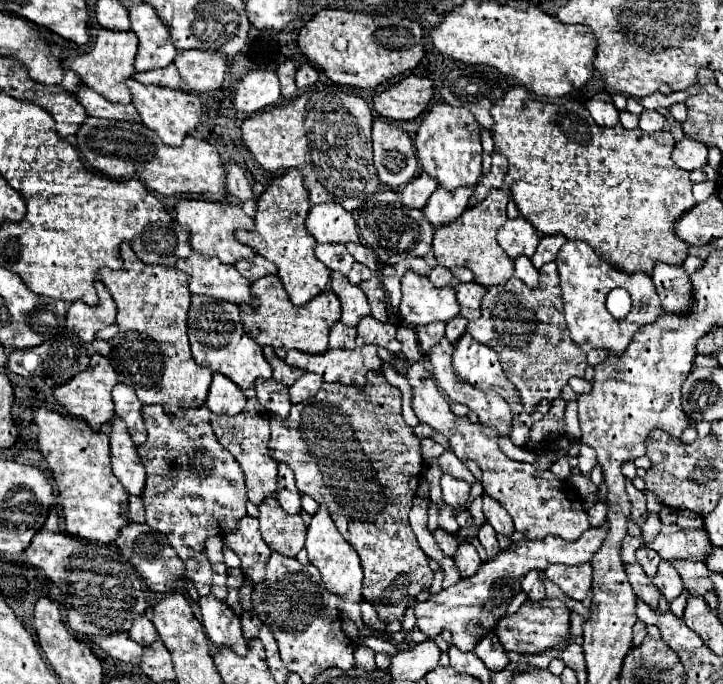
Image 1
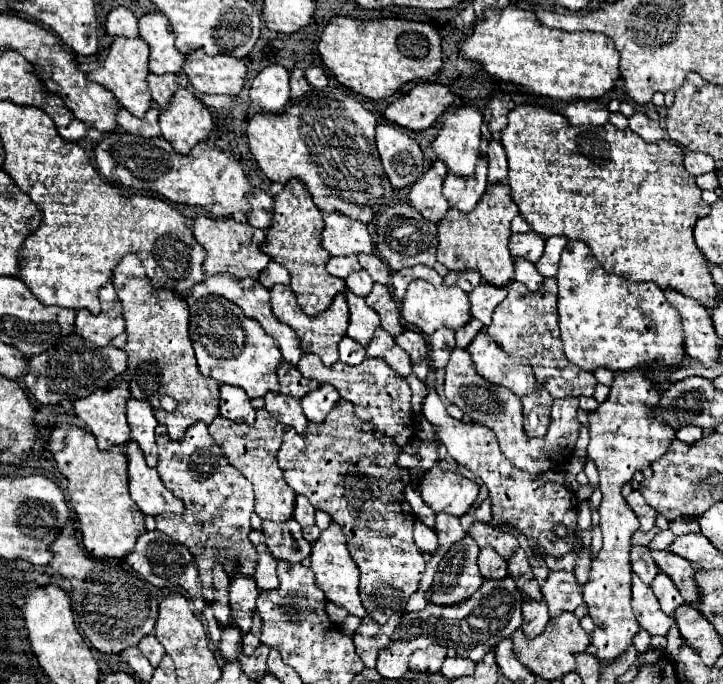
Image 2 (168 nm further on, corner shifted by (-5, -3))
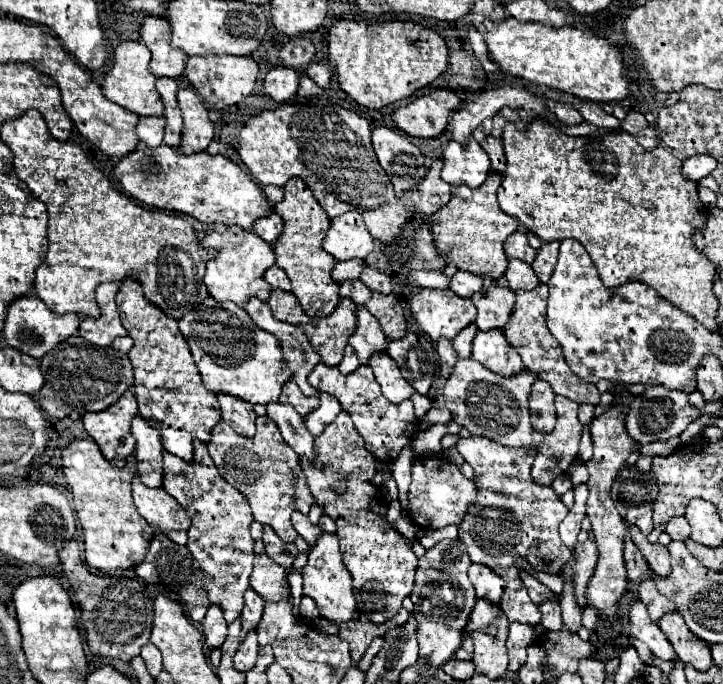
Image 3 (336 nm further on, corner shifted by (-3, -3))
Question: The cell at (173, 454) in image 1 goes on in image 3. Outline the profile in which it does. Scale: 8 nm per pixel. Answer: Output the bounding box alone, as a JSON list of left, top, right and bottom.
[163,440,255,624]

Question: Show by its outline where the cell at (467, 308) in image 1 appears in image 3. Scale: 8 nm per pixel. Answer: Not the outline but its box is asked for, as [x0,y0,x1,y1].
[473,284,515,330]

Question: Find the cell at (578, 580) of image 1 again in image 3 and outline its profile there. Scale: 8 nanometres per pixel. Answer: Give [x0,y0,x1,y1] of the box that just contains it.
[539,602,563,630]

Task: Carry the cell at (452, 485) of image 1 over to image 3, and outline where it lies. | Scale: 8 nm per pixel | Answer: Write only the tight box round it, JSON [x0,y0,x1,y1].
[409,458,477,530]

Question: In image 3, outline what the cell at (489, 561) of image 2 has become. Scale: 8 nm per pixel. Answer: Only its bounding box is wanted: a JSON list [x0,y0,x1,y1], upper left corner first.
[467,564,505,604]

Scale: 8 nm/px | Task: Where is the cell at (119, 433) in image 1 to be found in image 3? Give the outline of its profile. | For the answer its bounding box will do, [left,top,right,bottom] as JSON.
[133,476,191,534]

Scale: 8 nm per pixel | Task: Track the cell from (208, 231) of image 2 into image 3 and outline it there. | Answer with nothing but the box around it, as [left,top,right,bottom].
[201,226,275,304]

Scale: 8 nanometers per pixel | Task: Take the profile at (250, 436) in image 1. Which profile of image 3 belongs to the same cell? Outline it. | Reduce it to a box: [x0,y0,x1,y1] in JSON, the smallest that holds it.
[207,415,315,542]

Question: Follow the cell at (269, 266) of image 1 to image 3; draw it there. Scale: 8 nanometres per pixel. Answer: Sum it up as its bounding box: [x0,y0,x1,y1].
[265,266,291,292]

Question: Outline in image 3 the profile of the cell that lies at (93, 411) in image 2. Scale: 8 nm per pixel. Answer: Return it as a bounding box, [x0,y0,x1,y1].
[83,392,137,468]

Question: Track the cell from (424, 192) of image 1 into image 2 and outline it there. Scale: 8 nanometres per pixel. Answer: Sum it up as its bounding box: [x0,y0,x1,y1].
[409,160,449,222]

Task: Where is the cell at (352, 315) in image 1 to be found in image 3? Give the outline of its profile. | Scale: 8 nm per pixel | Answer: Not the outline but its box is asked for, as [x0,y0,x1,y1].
[349,306,387,366]

